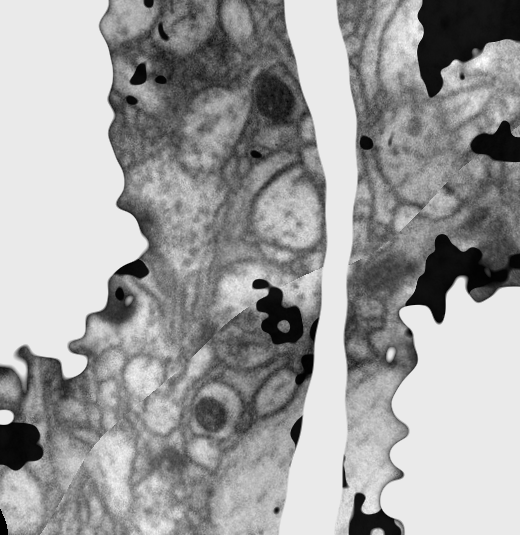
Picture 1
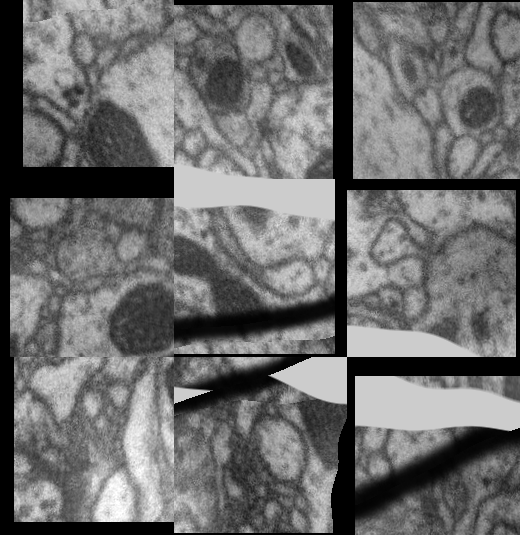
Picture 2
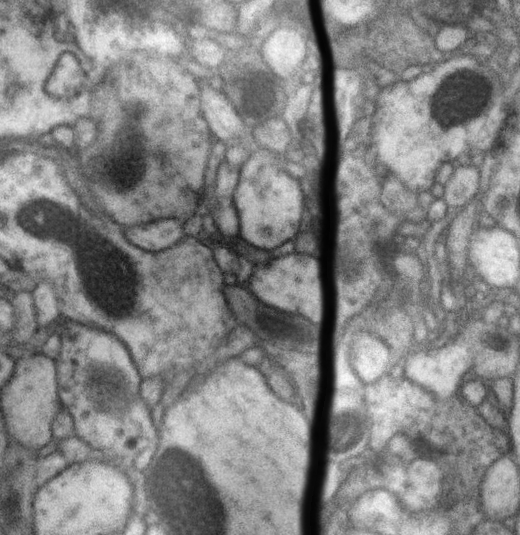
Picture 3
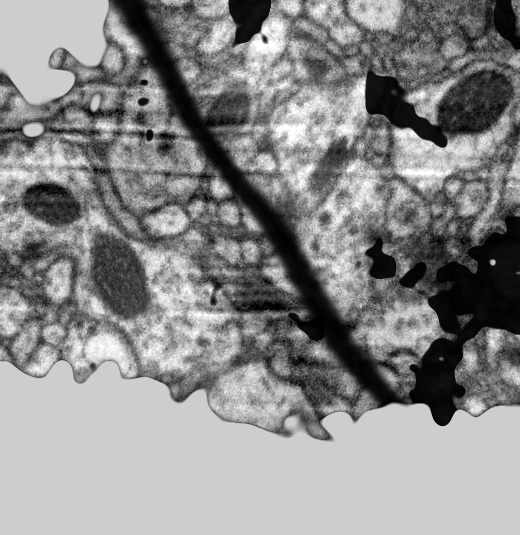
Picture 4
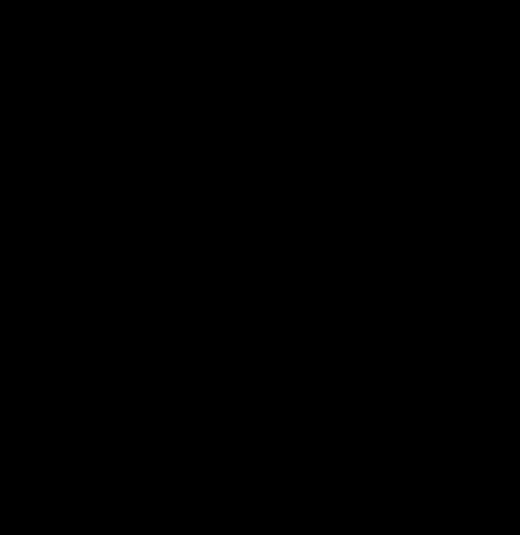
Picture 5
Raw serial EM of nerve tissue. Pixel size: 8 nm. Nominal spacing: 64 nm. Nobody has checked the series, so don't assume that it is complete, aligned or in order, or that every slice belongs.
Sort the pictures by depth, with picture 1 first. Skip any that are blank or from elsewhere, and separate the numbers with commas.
1, 4, 2, 3

